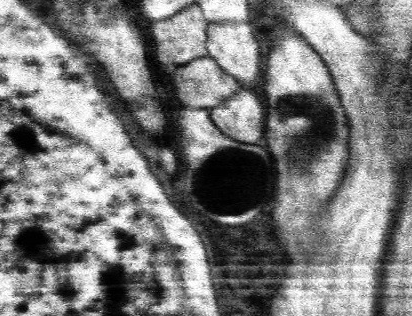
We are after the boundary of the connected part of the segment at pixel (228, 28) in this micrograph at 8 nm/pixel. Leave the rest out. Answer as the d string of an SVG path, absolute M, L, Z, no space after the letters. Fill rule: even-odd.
M213 22L207 29L206 49L209 57L213 57L217 64L231 76L239 78L239 82L255 82L259 78L261 68L261 56L259 56L259 45L249 22Z

